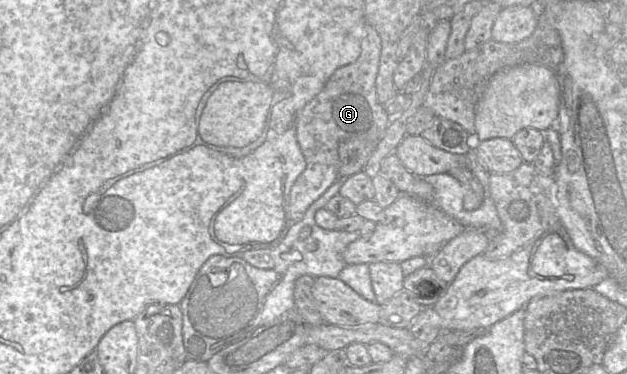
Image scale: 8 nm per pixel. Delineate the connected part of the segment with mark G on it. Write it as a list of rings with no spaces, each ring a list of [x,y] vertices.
[[[366,23],[359,57],[354,62],[336,69],[299,115],[296,137],[306,167],[290,191],[290,216],[295,223],[303,219],[310,205],[338,179],[339,143],[349,139],[380,141],[385,133],[390,116],[385,111],[385,106],[379,102],[376,93],[381,46],[379,34]]]

